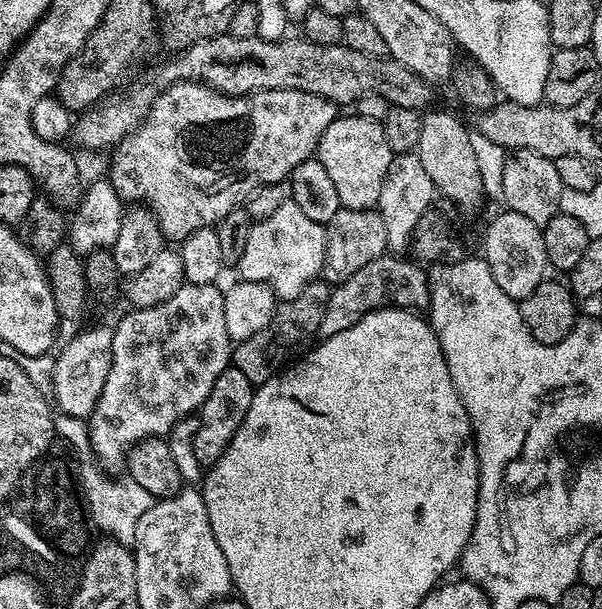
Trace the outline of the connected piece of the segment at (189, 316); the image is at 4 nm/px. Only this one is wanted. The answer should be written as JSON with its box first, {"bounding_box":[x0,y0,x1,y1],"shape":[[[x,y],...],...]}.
{"bounding_box":[87,284,231,472],"shape":[[[195,284],[181,286],[163,304],[134,309],[113,330],[111,368],[107,372],[107,384],[95,404],[93,413],[87,419],[89,427],[89,449],[92,457],[106,471],[117,472],[126,465],[131,447],[145,438],[160,438],[168,435],[170,428],[179,420],[200,411],[207,392],[219,380],[219,372],[231,362],[231,343],[227,336],[227,320],[223,317],[222,287],[214,284]]]}

